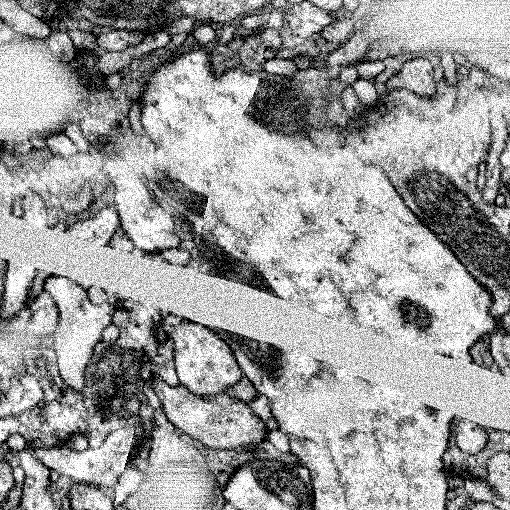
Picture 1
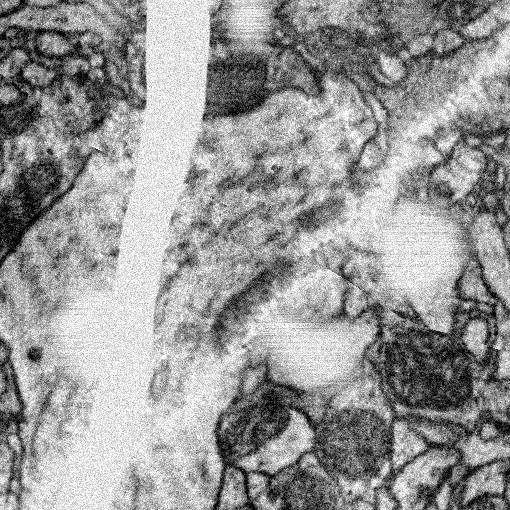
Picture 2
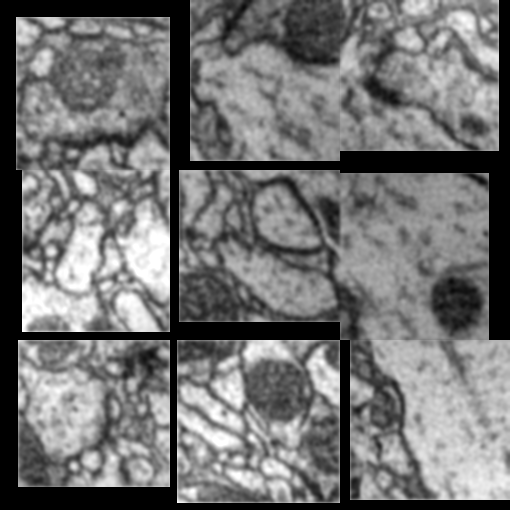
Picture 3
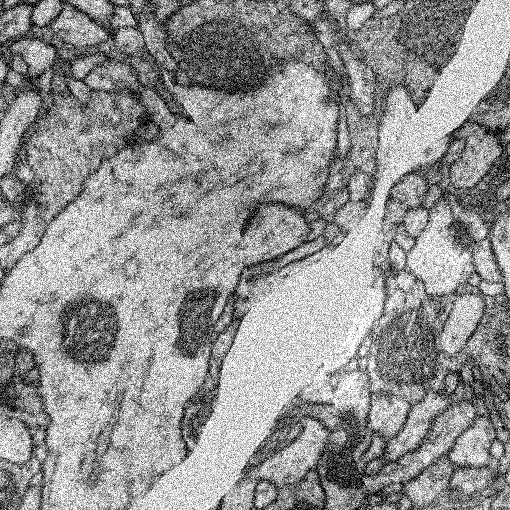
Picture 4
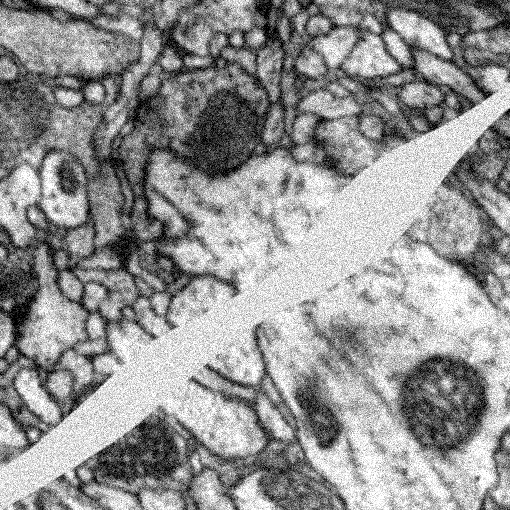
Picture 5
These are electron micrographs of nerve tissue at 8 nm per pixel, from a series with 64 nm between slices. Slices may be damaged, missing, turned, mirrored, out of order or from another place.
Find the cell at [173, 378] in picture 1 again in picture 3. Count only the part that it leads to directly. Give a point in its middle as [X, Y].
[248, 237]

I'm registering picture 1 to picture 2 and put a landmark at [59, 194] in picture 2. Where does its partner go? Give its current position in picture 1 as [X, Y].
[417, 211]

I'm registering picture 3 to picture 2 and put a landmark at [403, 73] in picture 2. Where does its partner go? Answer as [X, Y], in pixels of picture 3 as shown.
[137, 61]

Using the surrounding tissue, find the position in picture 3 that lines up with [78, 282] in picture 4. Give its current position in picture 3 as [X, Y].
[467, 248]

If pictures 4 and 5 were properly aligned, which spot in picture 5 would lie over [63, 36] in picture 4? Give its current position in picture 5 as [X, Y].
[383, 77]

